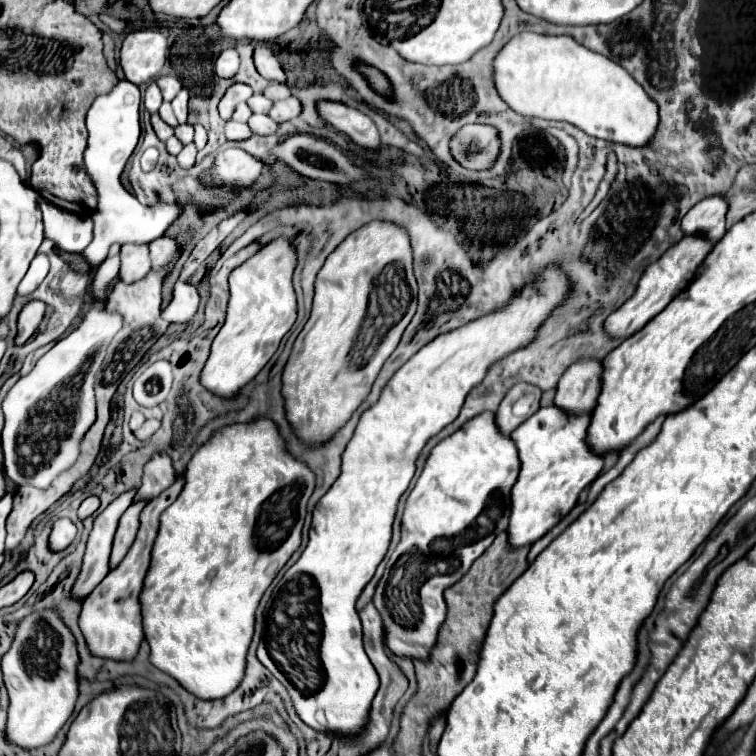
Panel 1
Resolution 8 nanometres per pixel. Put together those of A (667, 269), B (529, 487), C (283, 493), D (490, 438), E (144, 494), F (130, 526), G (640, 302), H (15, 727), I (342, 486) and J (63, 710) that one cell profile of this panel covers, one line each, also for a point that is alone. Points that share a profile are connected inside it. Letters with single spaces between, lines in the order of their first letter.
A G
B
C
D
E
F
H J
I

